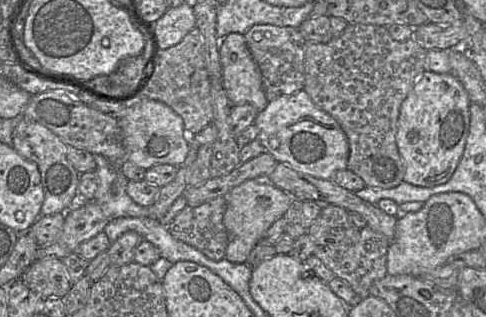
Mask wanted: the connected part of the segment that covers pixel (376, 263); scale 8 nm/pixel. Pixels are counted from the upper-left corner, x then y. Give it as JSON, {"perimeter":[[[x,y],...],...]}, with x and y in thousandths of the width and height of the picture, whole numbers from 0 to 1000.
{"perimeter":[[[755,710],[741,726],[741,751],[730,770],[722,776],[654,776],[650,770],[644,808],[656,814],[691,868],[691,877],[714,890],[743,943],[751,943],[761,934],[763,899],[796,868],[800,773],[800,754]]]}

